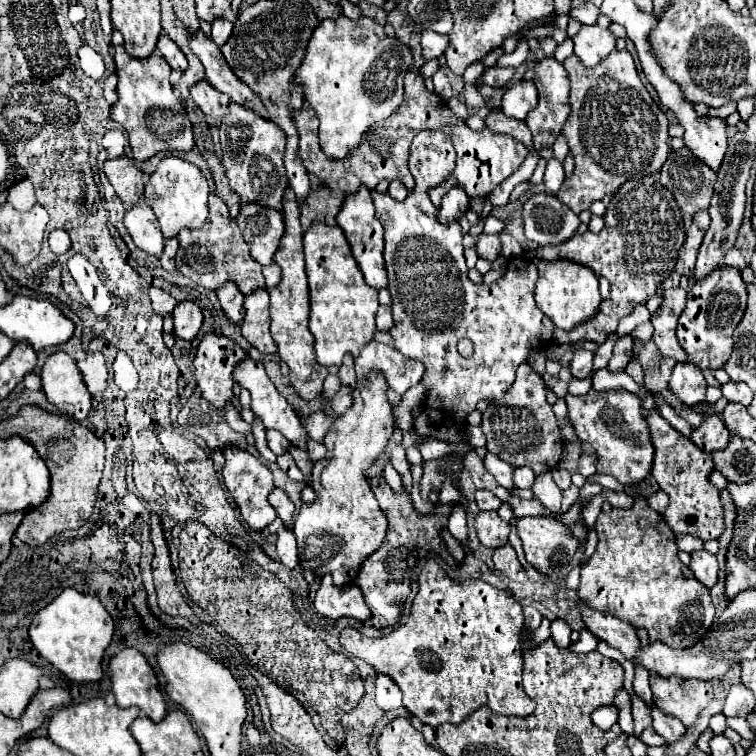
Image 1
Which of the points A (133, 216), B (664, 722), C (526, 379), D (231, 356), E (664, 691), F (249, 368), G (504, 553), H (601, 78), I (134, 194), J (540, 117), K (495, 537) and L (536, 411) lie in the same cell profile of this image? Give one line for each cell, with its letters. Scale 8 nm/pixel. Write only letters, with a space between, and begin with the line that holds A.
A
B
C L
D
E
F
G
H
I
J
K

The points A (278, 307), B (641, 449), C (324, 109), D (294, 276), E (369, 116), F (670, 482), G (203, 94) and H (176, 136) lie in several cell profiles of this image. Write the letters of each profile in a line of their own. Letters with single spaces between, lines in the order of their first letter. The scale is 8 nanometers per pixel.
A D
B
C E
F
G
H

